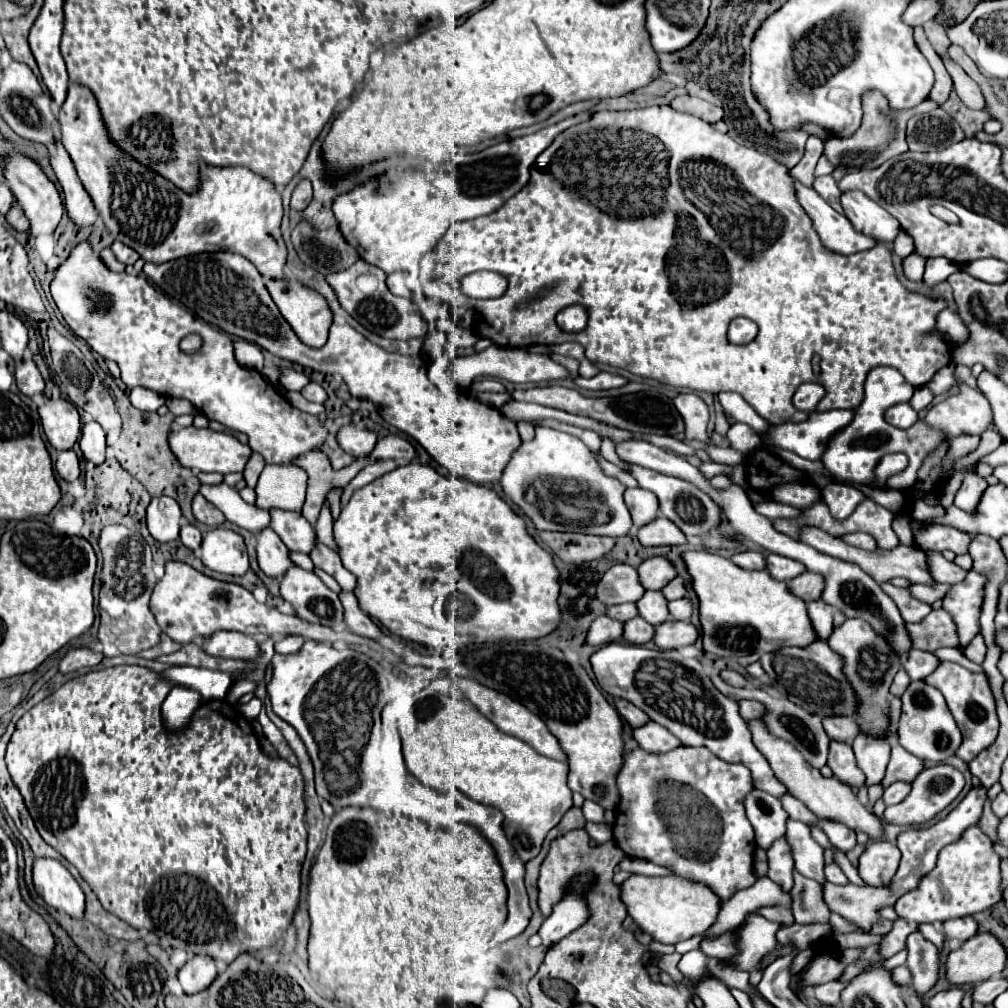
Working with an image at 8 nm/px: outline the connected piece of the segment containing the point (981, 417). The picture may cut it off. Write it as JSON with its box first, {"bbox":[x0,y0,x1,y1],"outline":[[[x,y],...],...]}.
{"bbox":[926,389,992,437],"outline":[[[962,389],[934,405],[926,413],[926,423],[946,431],[950,437],[980,435],[992,423],[992,409],[980,391]]]}

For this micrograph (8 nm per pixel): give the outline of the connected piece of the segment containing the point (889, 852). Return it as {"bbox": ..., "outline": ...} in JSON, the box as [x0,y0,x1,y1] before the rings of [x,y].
{"bbox":[860,841,900,887],"outline":[[[876,841],[868,843],[864,853],[860,855],[860,877],[870,887],[882,887],[890,885],[890,879],[894,877],[900,861],[900,851],[890,841]]]}

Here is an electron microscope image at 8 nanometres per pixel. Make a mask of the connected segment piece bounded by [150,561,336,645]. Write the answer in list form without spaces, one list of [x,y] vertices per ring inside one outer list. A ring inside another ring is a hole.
[[[180,561],[166,563],[166,573],[152,591],[150,611],[162,633],[180,645],[192,643],[194,637],[206,637],[220,629],[240,631],[246,635],[302,635],[306,639],[318,639],[324,643],[336,641],[336,633],[330,627],[308,623],[296,615],[284,615],[276,607],[258,603],[242,585],[212,579]]]

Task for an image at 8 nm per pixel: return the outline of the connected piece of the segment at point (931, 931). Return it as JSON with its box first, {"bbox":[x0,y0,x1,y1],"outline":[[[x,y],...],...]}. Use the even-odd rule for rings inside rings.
{"bbox":[919,924,945,952],"outline":[[[922,924],[919,927],[919,931],[924,935],[926,939],[931,941],[934,944],[935,942],[942,943],[942,944],[934,944],[939,952],[942,949],[943,943],[945,941],[945,937],[942,933],[938,932],[932,924]]]}

